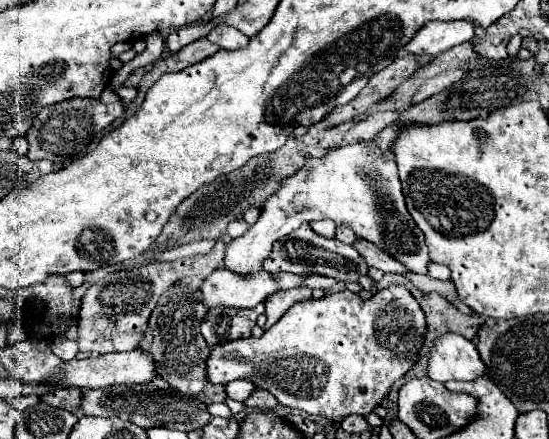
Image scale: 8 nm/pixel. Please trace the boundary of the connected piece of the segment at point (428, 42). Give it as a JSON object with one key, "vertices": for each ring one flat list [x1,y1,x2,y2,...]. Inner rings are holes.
{"vertices":[[432,21,426,23,404,49,412,55,438,55,472,37,474,25,470,21]]}

